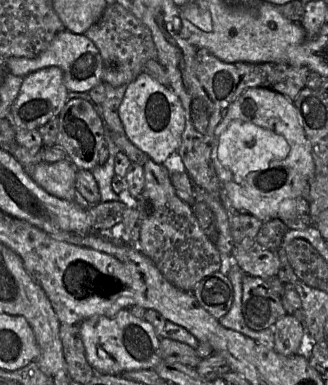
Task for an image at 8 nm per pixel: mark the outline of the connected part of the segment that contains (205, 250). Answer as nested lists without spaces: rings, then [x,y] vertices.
[[[148,159],[144,165],[144,189],[133,205],[140,218],[139,250],[150,258],[164,277],[177,288],[192,292],[206,276],[220,271],[221,254],[215,242],[202,230],[190,205],[180,199],[163,164]]]

